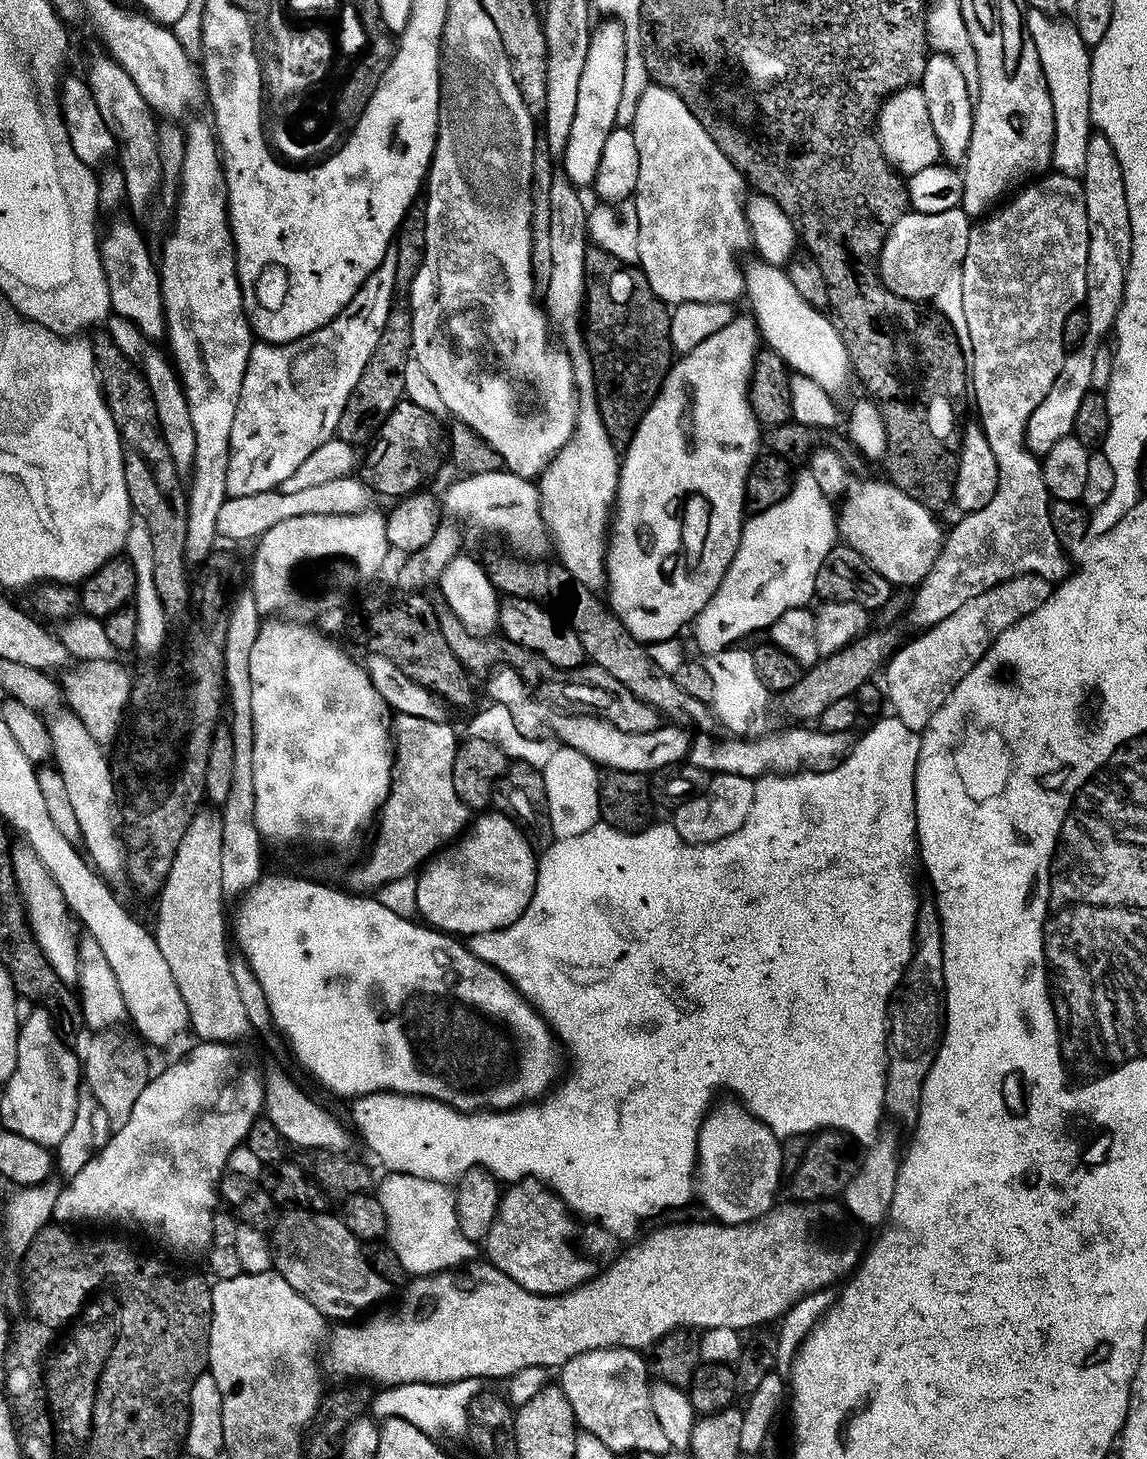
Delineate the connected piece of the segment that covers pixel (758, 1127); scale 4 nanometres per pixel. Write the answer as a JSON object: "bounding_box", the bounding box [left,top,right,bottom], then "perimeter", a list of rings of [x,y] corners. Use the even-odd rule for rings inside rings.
{"bounding_box":[694,1103,784,1224],"perimeter":[[[717,1103],[702,1122],[696,1143],[694,1188],[698,1193],[698,1200],[716,1215],[713,1217],[719,1223],[750,1224],[767,1216],[777,1203],[776,1191],[780,1188],[780,1176],[782,1177],[784,1166],[780,1153],[782,1144],[765,1124],[755,1120],[739,1103],[731,1103]]]}

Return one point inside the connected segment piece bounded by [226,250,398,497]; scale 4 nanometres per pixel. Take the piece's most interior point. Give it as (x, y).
(292, 395)

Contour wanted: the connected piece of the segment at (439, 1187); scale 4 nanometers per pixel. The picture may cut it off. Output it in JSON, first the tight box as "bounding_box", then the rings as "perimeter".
{"bounding_box":[375,1171,474,1276],"perimeter":[[[389,1171],[388,1177],[375,1189],[375,1196],[378,1202],[382,1202],[382,1210],[386,1214],[388,1223],[387,1243],[391,1244],[394,1254],[404,1256],[408,1252],[424,1252],[420,1256],[420,1264],[412,1264],[410,1268],[411,1275],[434,1276],[437,1272],[447,1272],[449,1270],[459,1269],[461,1266],[469,1263],[470,1257],[466,1253],[474,1248],[473,1241],[462,1234],[458,1226],[458,1206],[456,1205],[456,1193],[443,1180],[427,1180],[418,1178],[409,1172]]]}

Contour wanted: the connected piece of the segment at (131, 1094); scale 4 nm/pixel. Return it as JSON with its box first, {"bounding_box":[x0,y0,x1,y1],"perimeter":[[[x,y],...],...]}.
{"bounding_box":[82,1027,152,1132],"perimeter":[[[110,1027],[95,1031],[86,1046],[84,1056],[82,1052],[82,1076],[85,1087],[87,1091],[89,1088],[96,1100],[95,1105],[109,1115],[113,1132],[125,1126],[152,1072],[145,1052],[118,1029]]]}

